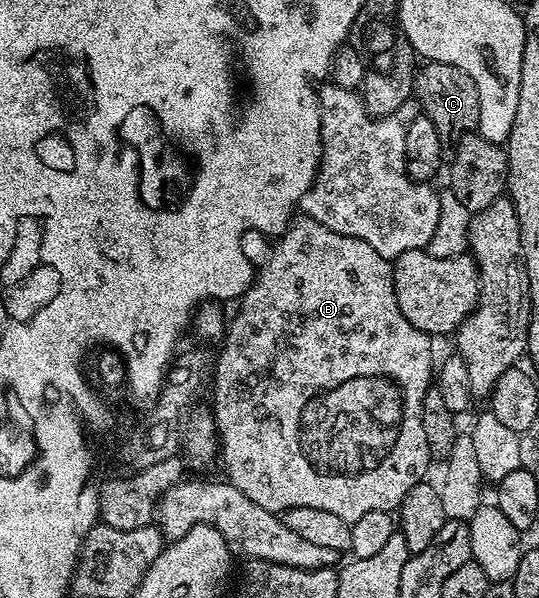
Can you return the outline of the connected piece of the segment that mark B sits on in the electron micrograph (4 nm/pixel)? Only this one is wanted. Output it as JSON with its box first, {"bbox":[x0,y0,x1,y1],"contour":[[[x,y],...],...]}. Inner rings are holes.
{"bbox":[213,215,433,523],"contour":[[[306,215],[296,216],[287,228],[278,234],[276,241],[279,242],[272,249],[267,241],[270,240],[255,229],[251,229],[243,236],[243,253],[258,269],[255,280],[247,288],[247,292],[238,298],[239,310],[232,321],[230,318],[221,341],[223,350],[220,351],[219,358],[213,361],[213,416],[217,430],[217,445],[221,450],[221,461],[223,457],[223,469],[227,472],[226,480],[233,487],[237,487],[241,495],[249,495],[249,499],[253,499],[257,507],[265,507],[276,515],[289,509],[316,509],[329,511],[329,515],[338,515],[350,523],[361,519],[361,515],[366,515],[368,511],[398,510],[407,492],[426,478],[423,476],[427,473],[427,464],[432,464],[433,461],[423,426],[423,401],[433,385],[432,338],[417,331],[417,327],[413,327],[413,323],[409,323],[409,319],[401,315],[401,307],[397,307],[397,295],[393,287],[392,262],[377,255],[377,251],[373,251],[369,243],[361,243],[361,239],[329,231],[329,227]]]}

